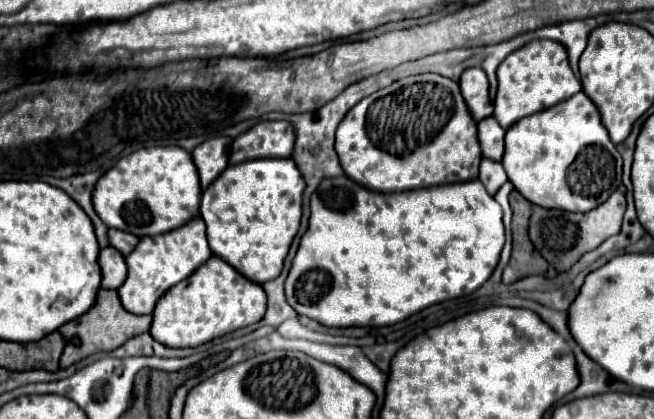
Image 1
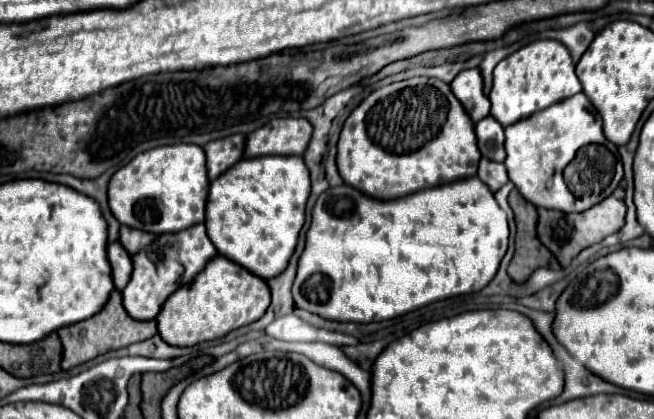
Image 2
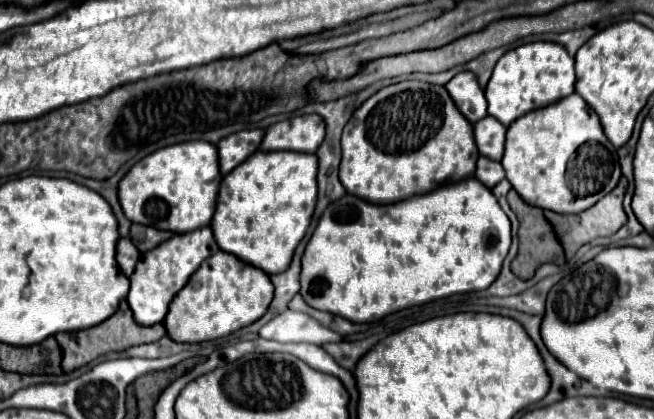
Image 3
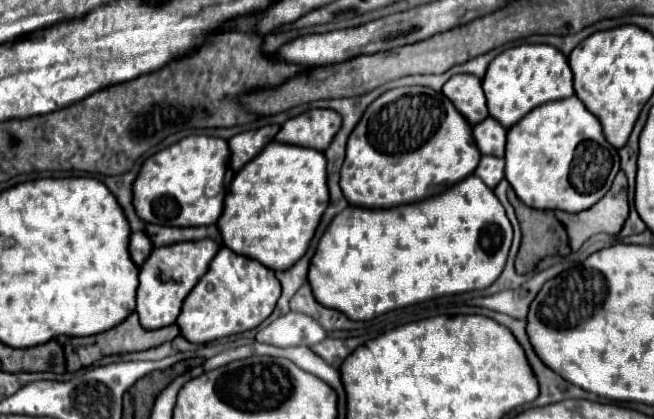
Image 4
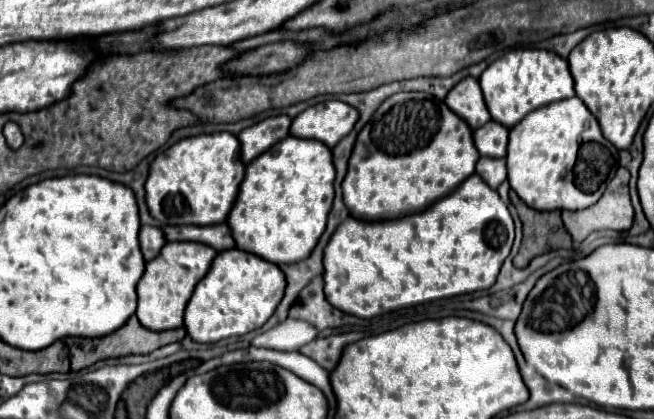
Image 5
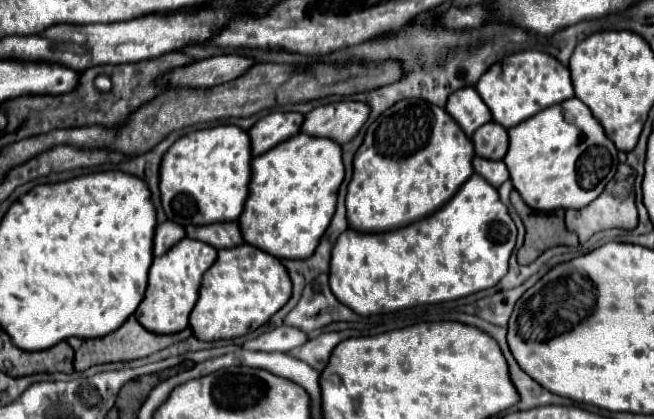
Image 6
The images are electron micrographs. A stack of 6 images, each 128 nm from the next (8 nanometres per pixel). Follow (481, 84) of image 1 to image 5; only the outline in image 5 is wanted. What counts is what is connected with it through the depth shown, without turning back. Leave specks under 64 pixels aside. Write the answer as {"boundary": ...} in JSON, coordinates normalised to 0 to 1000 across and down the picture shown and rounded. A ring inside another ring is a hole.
{"boundary":[[[716,181],[703,191],[682,229],[679,239],[697,272],[703,272],[722,310],[734,305],[734,296],[743,296],[749,286],[749,267],[740,248],[737,215],[728,186]]]}

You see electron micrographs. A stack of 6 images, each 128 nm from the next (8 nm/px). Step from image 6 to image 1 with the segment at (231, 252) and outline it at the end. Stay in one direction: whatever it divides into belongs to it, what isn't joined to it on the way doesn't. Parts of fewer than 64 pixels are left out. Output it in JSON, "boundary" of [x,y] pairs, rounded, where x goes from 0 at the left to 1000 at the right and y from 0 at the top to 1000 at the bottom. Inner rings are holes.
{"boundary":[[[324,611],[294,659],[263,683],[260,697],[254,697],[248,716],[242,716],[232,745],[229,797],[251,826],[291,831],[388,773],[391,764],[398,764],[398,754],[404,754],[401,683],[376,668],[339,616]]]}

